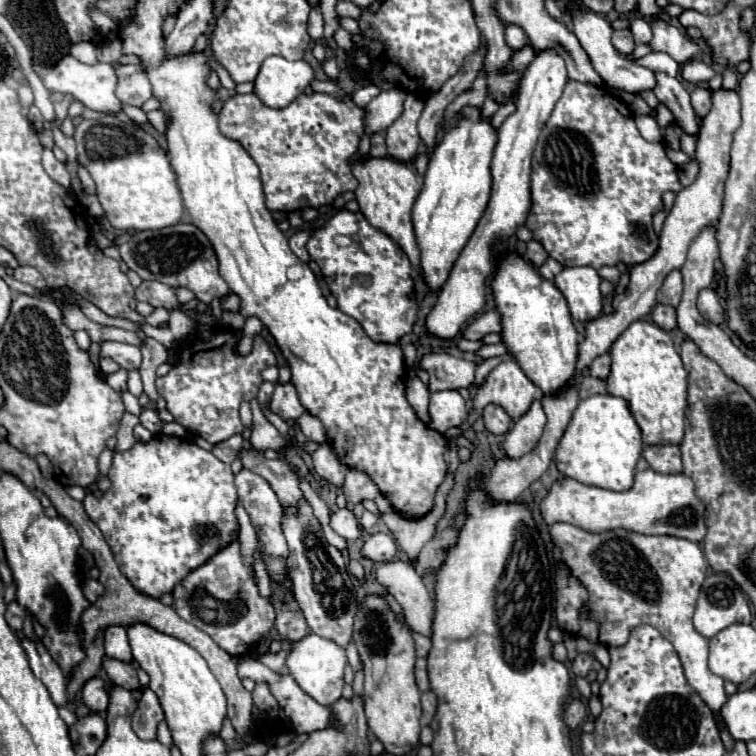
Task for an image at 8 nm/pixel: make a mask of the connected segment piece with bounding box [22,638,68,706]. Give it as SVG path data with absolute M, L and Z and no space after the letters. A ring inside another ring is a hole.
M36 638L36 640L24 640L22 646L24 646L26 654L28 654L32 672L36 674L36 678L40 678L44 682L44 686L48 688L54 704L56 706L66 706L68 704L66 678L62 676L62 670L52 660L52 656L46 652L44 644Z

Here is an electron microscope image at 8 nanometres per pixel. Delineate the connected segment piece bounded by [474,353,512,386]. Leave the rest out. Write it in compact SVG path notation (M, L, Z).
M507 353L502 356L485 359L475 370L475 386L479 386L485 381L486 376L492 368L496 367L500 362L510 358L512 358L512 356Z

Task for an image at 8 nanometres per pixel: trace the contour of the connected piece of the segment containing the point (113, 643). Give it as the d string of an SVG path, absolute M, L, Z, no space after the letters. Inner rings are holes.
M114 626L114 628L106 630L104 646L106 646L106 656L108 658L122 660L122 662L132 662L128 636L126 636L126 630L122 626Z

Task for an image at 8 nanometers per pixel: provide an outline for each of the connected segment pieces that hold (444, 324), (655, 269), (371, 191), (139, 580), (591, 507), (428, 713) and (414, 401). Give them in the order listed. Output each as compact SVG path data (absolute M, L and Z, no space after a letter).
M554 50L540 52L532 60L528 70L522 74L518 108L500 126L498 144L496 144L494 160L492 160L492 196L490 196L488 208L484 216L480 218L468 244L464 246L460 258L454 262L454 268L446 284L442 286L436 308L426 318L426 326L432 334L440 338L454 338L464 328L464 324L484 306L486 274L494 274L492 244L496 240L504 240L512 236L516 228L526 222L526 216L530 210L530 172L532 172L530 158L532 158L536 140L540 136L540 130L550 118L554 104L562 96L566 82L568 82L566 64L562 56L558 56Z
M714 90L712 92L712 110L706 118L702 118L700 132L698 132L698 146L696 146L696 160L698 160L698 176L696 180L686 186L682 192L678 192L676 202L672 210L666 216L662 234L660 234L660 248L658 252L644 264L632 266L630 270L630 284L624 294L614 298L614 312L600 316L592 320L586 326L584 340L580 342L580 354L578 354L578 372L582 372L594 356L600 356L602 352L608 352L616 338L636 320L644 318L654 306L656 306L656 292L660 290L664 278L672 272L682 268L686 260L686 248L690 246L690 240L706 228L706 224L714 224L722 214L722 200L724 200L724 182L728 178L730 170L730 148L732 148L732 136L736 128L740 126L740 96L736 90Z
M368 158L354 166L354 176L358 180L356 200L360 204L360 212L366 216L366 220L374 228L390 236L408 254L412 268L418 274L422 274L420 250L418 250L414 228L412 228L412 204L422 190L422 184L418 184L416 174L408 170L406 164L392 160L392 158Z
M156 434L150 442L136 442L130 450L114 454L108 478L112 482L110 490L102 498L88 494L84 508L102 530L122 574L144 596L160 600L160 596L172 594L192 570L236 540L238 518L234 510L238 496L230 464L220 462L212 452L202 450L194 442L166 434Z
M650 468L636 472L636 482L626 492L586 486L574 478L556 480L546 498L540 502L540 514L548 526L568 522L592 534L624 528L638 534L678 536L692 542L702 542L706 534L704 504L694 496L692 478L686 474L658 474Z
M424 692L422 694L422 718L420 718L420 724L422 726L428 726L434 718L434 712L436 712L436 696L434 692Z
M410 370L408 376L410 376L410 382L408 382L408 388L406 388L406 398L412 404L412 408L416 410L416 414L420 416L420 420L430 422L430 414L428 414L428 396L430 396L430 392L422 384L422 380L416 376L414 370Z

